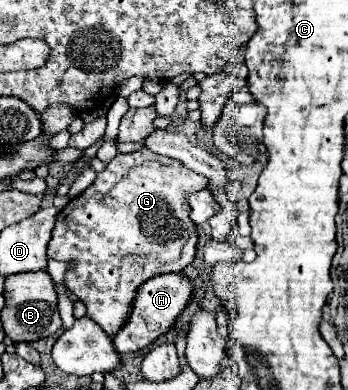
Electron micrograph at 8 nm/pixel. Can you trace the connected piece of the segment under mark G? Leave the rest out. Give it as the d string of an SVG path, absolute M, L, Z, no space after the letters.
M140 148L132 154L116 154L114 160L98 174L96 182L84 190L78 198L70 200L64 210L56 216L56 226L48 246L48 258L52 260L74 260L76 266L66 274L66 286L84 302L88 316L108 334L116 334L130 318L134 296L138 288L160 274L182 272L192 264L196 256L196 224L190 220L188 194L200 192L208 186L208 180L186 168L182 162Z

